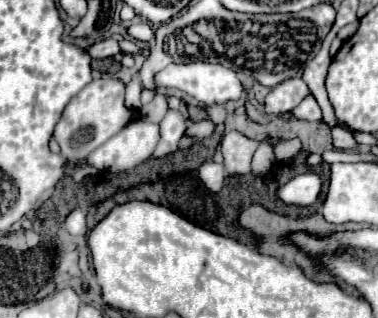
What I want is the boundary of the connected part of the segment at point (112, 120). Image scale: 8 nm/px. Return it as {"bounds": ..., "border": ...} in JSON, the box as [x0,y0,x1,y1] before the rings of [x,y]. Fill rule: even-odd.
{"bounds":[53,77,137,179],"border":[[[109,77],[95,79],[69,101],[59,123],[55,125],[53,135],[61,147],[61,155],[69,161],[69,165],[75,169],[75,175],[79,179],[91,179],[99,173],[97,169],[85,163],[87,155],[95,151],[99,145],[103,145],[111,135],[117,135],[137,115],[135,111],[123,105],[123,93],[125,93],[125,85],[121,81],[109,79]]]}

